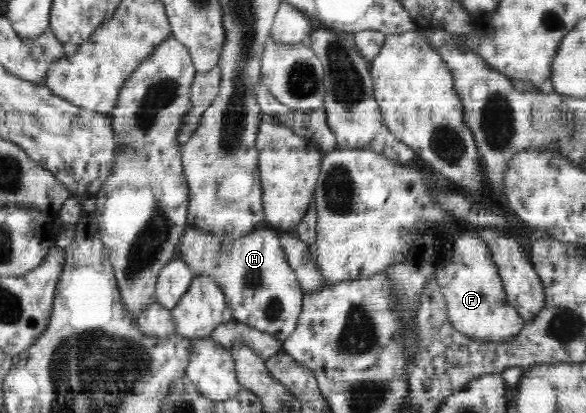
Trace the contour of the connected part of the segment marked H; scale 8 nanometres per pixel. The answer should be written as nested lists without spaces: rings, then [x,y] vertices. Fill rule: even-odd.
[[[188,227],[180,241],[180,259],[184,260],[195,275],[208,275],[225,292],[227,308],[234,320],[267,332],[279,341],[285,341],[297,326],[303,307],[302,288],[294,269],[288,264],[279,241],[280,233],[274,229],[254,230],[235,239],[222,239],[202,229]]]

